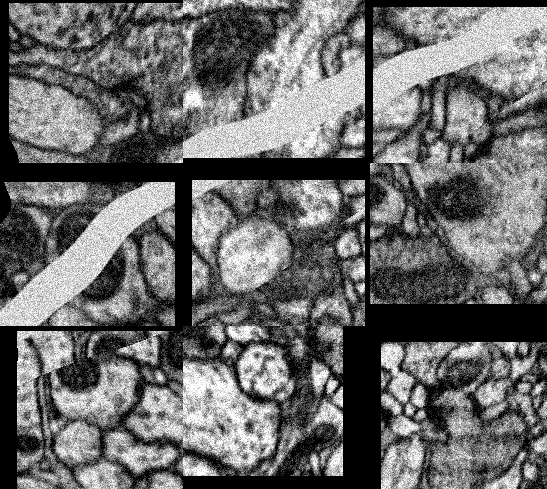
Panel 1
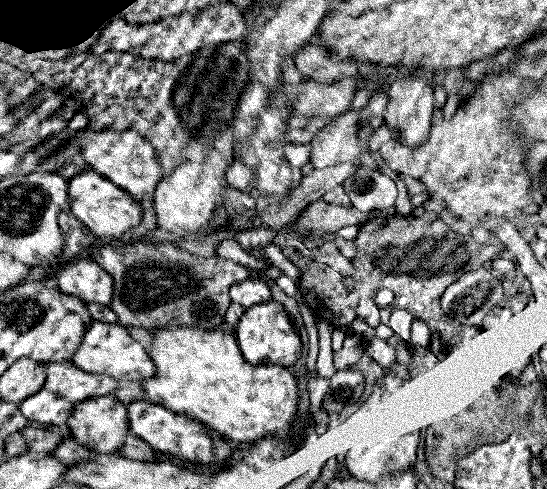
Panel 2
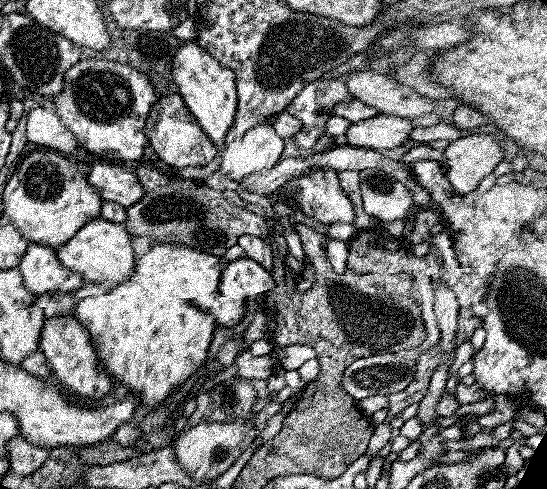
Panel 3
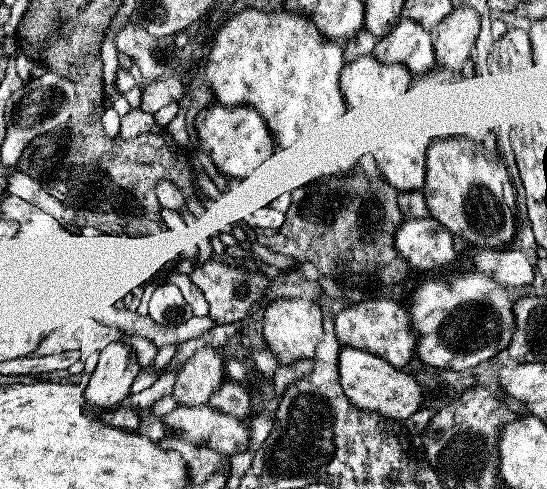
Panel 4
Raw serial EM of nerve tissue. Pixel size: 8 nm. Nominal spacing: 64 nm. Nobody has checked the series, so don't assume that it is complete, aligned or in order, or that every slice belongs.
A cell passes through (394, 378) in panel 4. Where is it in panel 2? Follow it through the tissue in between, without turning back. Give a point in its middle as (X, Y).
(121, 156)

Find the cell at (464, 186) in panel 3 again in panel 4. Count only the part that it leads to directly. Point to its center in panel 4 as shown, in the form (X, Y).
(116, 369)

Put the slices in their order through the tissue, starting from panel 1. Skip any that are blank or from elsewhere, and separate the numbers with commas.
1, 2, 3, 4

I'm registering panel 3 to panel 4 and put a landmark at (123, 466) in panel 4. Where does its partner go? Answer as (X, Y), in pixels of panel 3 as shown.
(486, 80)

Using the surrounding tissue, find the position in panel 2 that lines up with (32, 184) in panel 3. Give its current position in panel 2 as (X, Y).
(17, 324)

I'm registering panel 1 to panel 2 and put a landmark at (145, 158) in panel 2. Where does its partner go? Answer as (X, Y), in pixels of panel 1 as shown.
(213, 211)

